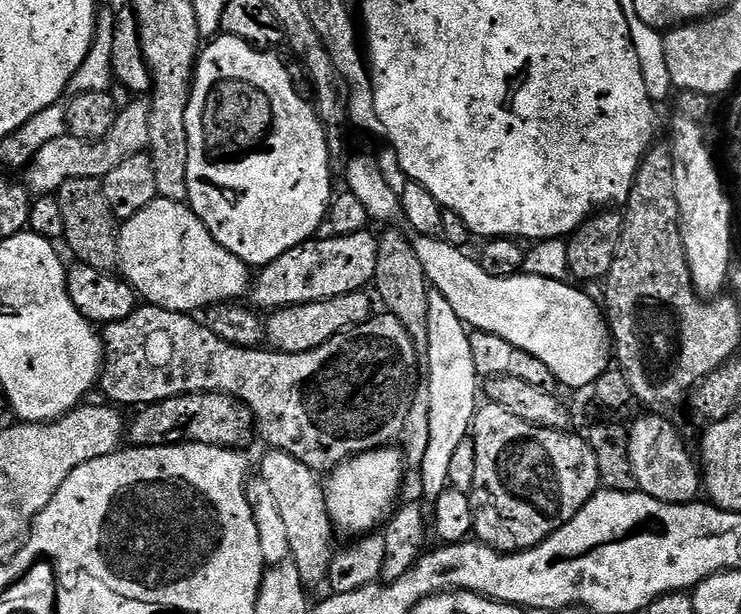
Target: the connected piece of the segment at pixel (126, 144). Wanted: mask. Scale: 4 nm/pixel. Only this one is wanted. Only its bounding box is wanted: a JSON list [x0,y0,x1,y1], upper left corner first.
[26,98,152,194]

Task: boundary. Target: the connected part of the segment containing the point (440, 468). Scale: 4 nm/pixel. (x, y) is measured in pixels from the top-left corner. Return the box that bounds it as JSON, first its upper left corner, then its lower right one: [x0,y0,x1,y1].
[418,289,480,502]

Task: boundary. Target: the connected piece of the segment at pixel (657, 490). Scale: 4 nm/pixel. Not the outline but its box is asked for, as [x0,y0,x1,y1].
[628,414,702,504]

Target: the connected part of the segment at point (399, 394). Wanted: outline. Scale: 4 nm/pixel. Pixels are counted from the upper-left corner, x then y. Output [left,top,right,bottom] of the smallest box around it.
[98,303,418,474]

